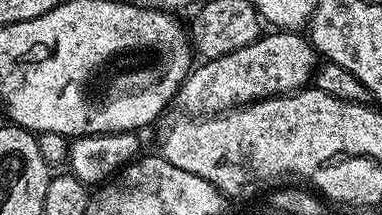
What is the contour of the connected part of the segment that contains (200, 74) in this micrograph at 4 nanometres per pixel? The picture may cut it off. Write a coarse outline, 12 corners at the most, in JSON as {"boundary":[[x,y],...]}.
{"boundary":[[269,31],[181,82],[189,115],[226,113],[314,80],[308,36]]}

